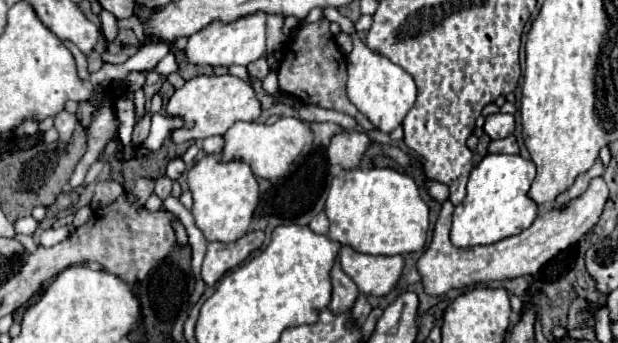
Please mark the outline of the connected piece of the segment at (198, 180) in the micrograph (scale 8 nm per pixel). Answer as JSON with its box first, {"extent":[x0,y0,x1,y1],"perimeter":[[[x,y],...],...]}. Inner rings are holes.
{"extent":[188,152,258,242],"perimeter":[[[222,152],[204,154],[190,170],[188,170],[188,186],[194,196],[194,220],[196,226],[204,232],[208,242],[234,242],[248,232],[252,214],[258,206],[258,182],[252,174],[250,166],[244,160],[228,160],[222,162]]]}

